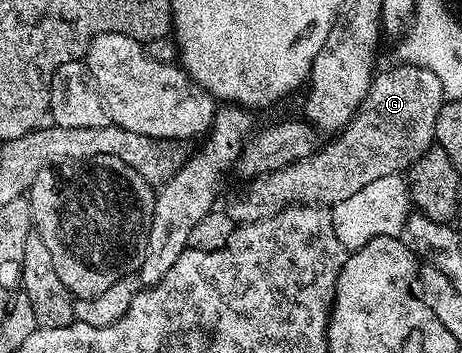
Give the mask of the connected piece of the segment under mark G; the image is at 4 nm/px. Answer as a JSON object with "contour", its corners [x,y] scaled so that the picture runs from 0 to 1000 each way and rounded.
{"contour":[[[879,176],[825,204],[805,224],[781,300],[768,309],[768,331],[719,394],[719,408],[701,405],[669,448],[652,448],[608,482],[550,501],[528,544],[513,547],[487,581],[511,637],[580,623],[634,578],[736,578],[755,550],[799,527],[799,516],[816,516],[816,504],[879,490],[911,436],[937,416],[946,323],[963,289],[946,210]]]}

